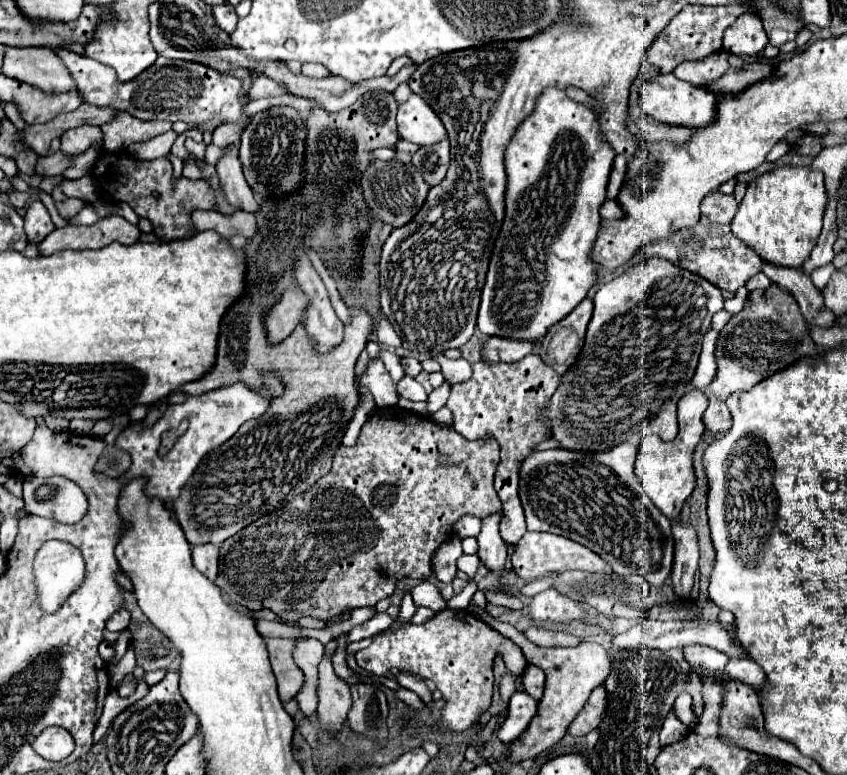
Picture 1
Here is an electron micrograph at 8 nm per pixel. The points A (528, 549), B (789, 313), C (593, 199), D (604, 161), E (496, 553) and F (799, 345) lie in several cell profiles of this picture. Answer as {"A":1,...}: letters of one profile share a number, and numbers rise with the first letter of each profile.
{"A":1,"B":2,"C":3,"D":3,"E":4,"F":2}

